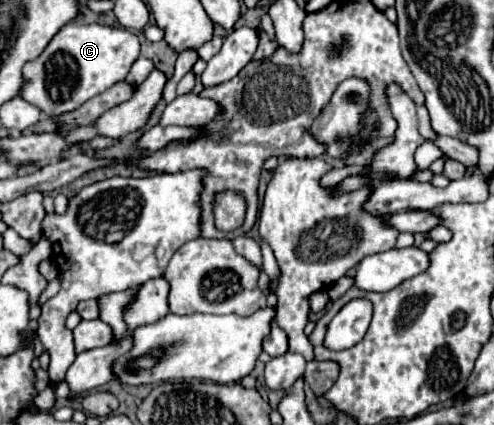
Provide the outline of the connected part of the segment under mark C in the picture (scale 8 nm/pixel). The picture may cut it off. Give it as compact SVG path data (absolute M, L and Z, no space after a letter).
M69 22L53 36L41 56L23 66L25 84L19 96L37 106L45 116L55 118L77 110L93 96L105 92L117 82L123 82L137 58L139 40L133 32L103 24Z

